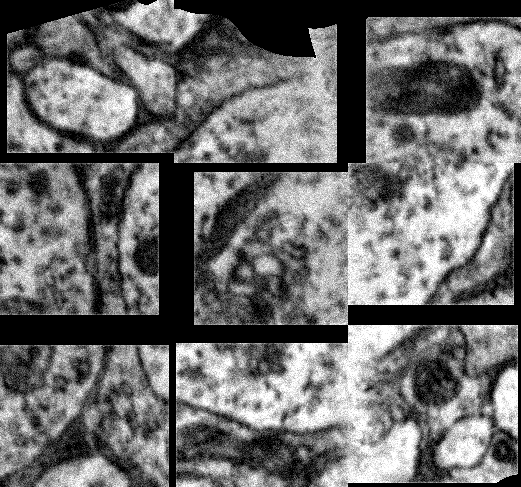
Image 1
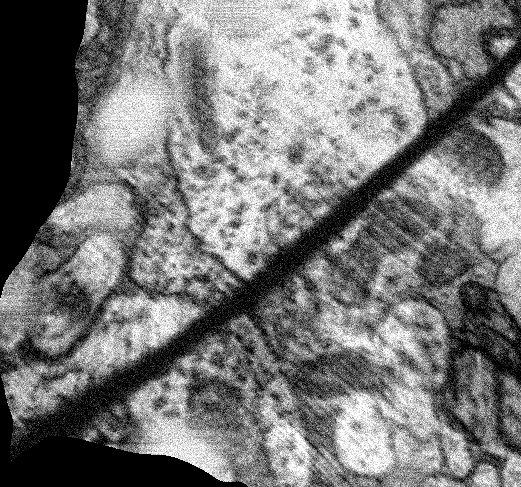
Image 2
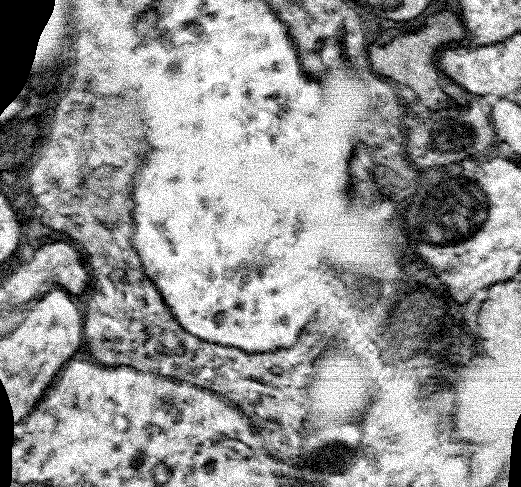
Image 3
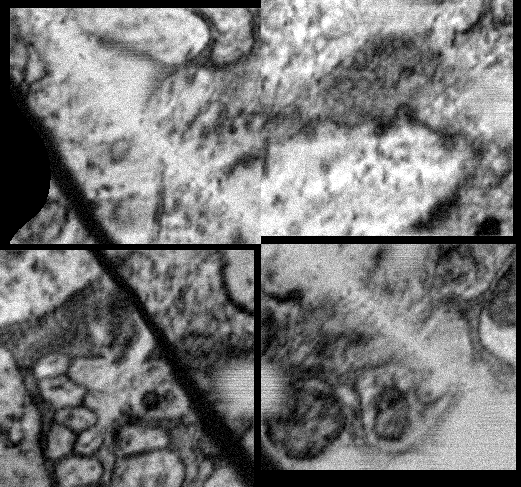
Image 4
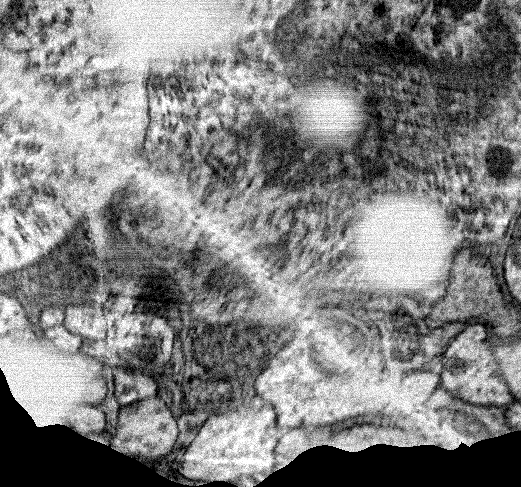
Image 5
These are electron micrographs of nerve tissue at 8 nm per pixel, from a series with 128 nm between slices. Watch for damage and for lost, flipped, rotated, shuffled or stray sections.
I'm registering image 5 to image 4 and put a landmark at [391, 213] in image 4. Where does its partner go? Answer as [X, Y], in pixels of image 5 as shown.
[410, 141]

